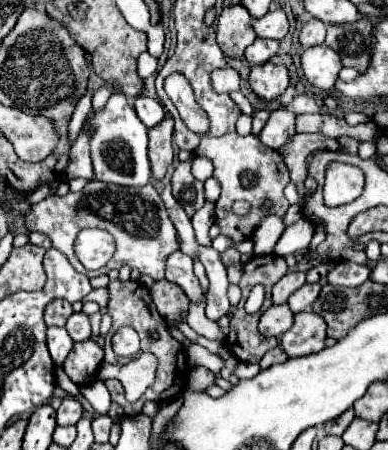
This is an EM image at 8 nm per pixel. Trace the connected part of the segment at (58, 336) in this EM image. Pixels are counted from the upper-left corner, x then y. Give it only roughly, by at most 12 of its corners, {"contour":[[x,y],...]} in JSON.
{"contour":[[48,327],[46,343],[56,365],[68,357],[74,341],[64,327]]}

